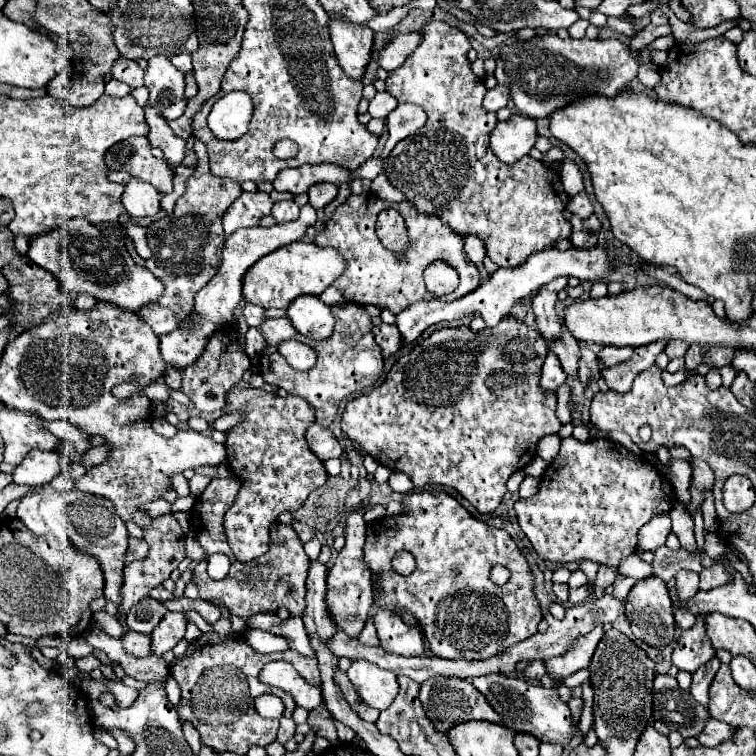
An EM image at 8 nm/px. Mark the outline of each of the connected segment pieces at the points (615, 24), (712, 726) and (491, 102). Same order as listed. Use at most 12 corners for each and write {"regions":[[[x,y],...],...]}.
{"regions":[[[609,16],[607,26],[633,38],[637,33],[630,23]],[[711,719],[699,743],[705,747],[715,747],[725,741],[733,731],[733,725]],[[503,85],[489,89],[483,109],[497,113],[509,101]]]}

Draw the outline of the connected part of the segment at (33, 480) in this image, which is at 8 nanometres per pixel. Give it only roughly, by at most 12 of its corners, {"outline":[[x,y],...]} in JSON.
{"outline":[[31,451],[13,471],[15,485],[47,485],[69,459]]}

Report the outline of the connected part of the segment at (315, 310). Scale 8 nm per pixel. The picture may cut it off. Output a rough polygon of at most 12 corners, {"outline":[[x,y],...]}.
{"outline":[[315,295],[297,297],[287,317],[301,335],[327,339],[331,307]]}

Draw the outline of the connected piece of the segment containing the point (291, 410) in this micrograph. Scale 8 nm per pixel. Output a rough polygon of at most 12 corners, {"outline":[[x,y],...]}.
{"outline":[[235,387],[223,413],[241,481],[225,531],[233,555],[267,551],[269,527],[326,483],[303,397]]}

